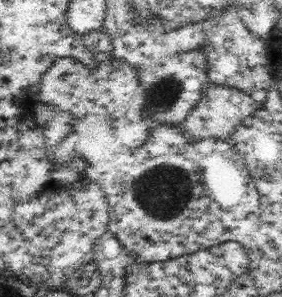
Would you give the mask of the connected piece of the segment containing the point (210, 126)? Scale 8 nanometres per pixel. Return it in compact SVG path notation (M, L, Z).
M211 84L207 92L201 96L201 100L197 101L197 104L181 124L183 129L191 135L193 141L200 141L209 137L226 139L238 124L241 124L243 120L249 117L253 117L257 110L261 110L261 105L242 90L229 85Z

